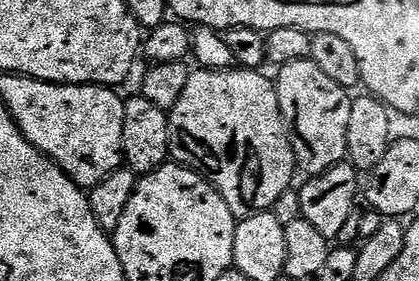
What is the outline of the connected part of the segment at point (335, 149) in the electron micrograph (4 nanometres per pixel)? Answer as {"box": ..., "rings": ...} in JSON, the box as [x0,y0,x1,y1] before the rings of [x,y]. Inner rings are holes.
{"box":[274,58,352,175],"rings":[[[310,58],[290,62],[278,67],[279,78],[274,79],[283,123],[291,136],[295,161],[308,171],[308,175],[324,174],[329,168],[339,165],[347,158],[349,136],[349,112],[352,95],[341,84],[329,80],[321,68]]]}

